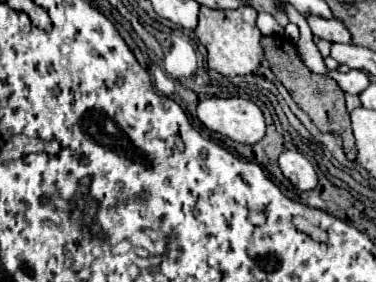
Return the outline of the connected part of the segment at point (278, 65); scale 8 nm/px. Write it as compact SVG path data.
M262 37L262 47L266 61L270 63L270 69L274 71L276 79L288 89L294 103L310 117L310 121L318 127L322 133L336 133L342 137L344 153L350 161L356 159L356 145L352 141L352 129L350 129L350 115L346 111L344 103L344 91L338 87L334 79L328 75L314 75L300 59L296 47L286 37Z

